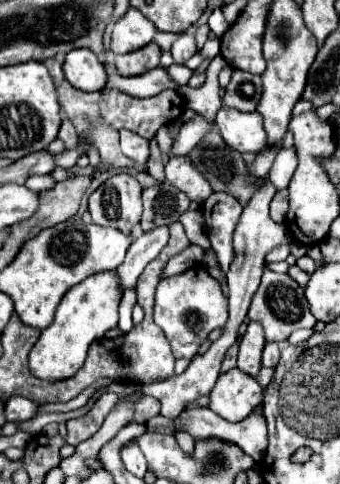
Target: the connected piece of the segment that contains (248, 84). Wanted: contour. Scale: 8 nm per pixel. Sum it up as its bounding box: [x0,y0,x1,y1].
[223,69,261,111]

